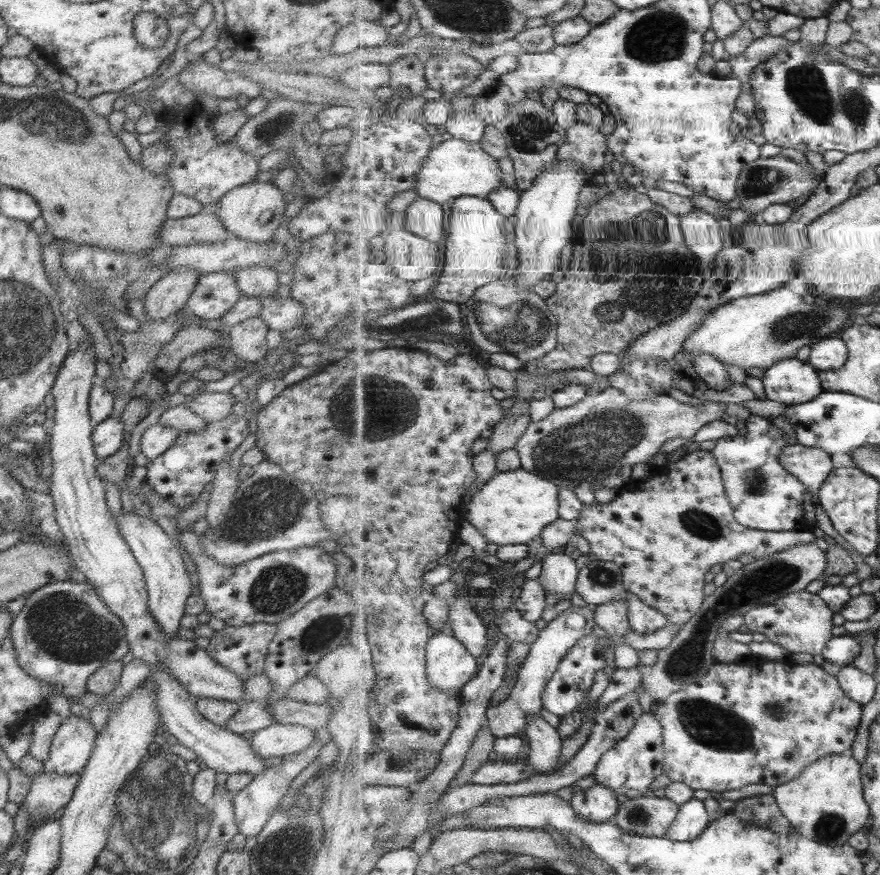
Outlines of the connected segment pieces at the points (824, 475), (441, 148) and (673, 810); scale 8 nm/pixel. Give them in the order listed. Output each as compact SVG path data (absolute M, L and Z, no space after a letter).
M798 442L783 448L780 460L819 500L819 491L834 469L831 455L822 448L809 448Z
M451 138L439 145L433 145L430 153L421 165L421 169L415 176L414 190L419 197L443 204L454 202L463 196L475 196L487 200L491 192L503 187L503 170L499 160L487 154L481 144L475 144L467 140Z
M649 794L620 803L614 821L630 834L665 837L679 811L680 805L670 798Z

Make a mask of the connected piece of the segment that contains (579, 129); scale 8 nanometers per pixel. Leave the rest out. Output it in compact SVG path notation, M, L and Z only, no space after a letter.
M577 122L566 130L566 142L558 146L559 160L573 160L583 166L587 176L601 175L607 164L607 138L599 128Z

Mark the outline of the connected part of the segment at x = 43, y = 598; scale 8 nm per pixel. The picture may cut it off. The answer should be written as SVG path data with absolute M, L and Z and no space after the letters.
M79 577L47 583L28 593L25 596L25 606L12 618L9 632L15 659L23 673L47 685L61 688L60 695L68 698L83 695L87 678L101 664L120 660L128 652L129 646L125 637L125 627L119 618L105 607L93 587Z

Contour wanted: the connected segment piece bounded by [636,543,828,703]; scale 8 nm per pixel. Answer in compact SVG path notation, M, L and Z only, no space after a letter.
M816 543L800 544L797 547L786 548L785 551L776 552L774 555L760 556L752 563L744 564L736 573L727 578L727 581L706 596L699 615L693 616L681 629L681 633L675 636L671 646L658 652L658 659L654 665L637 664L637 669L643 673L644 693L652 696L654 702L667 700L673 693L679 692L703 679L710 672L711 667L717 662L714 656L714 644L720 635L721 626L729 618L741 614L743 616L758 607L775 604L775 601L789 596L794 592L805 590L813 580L822 579L827 568L828 558L826 552L821 550Z

